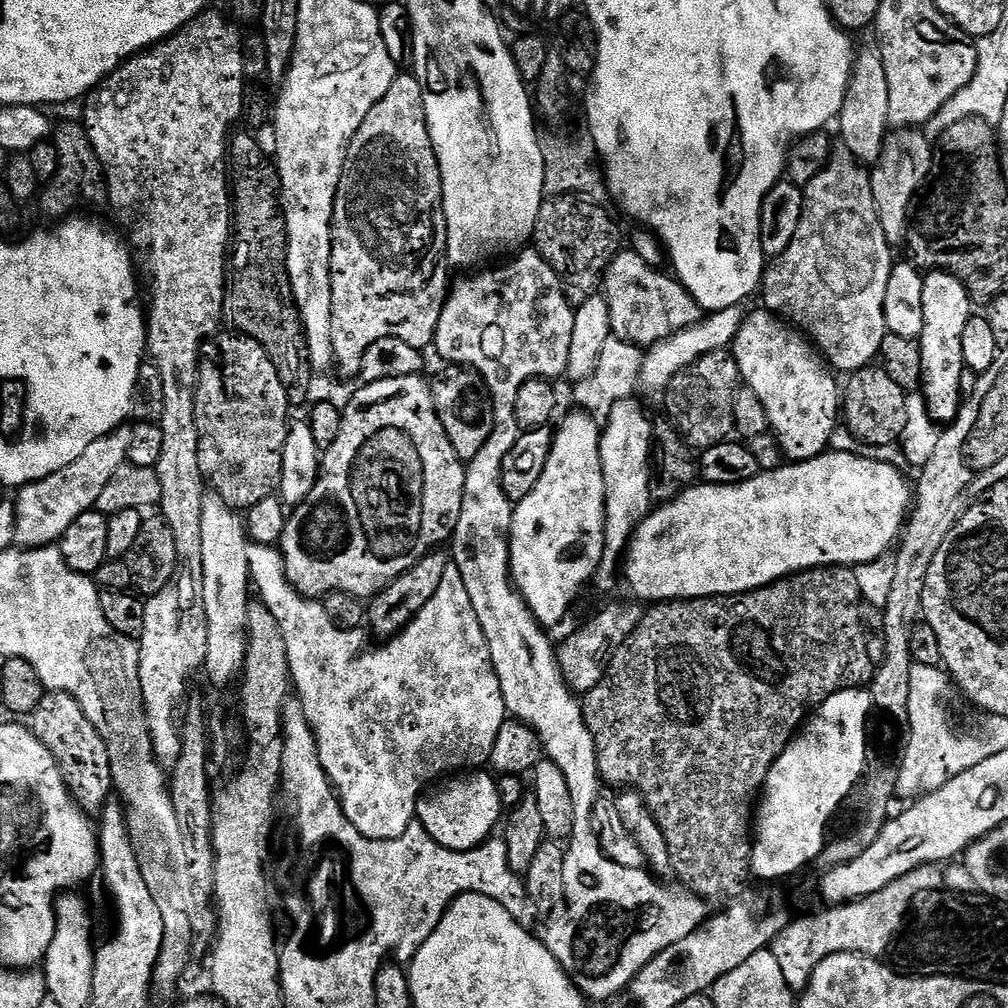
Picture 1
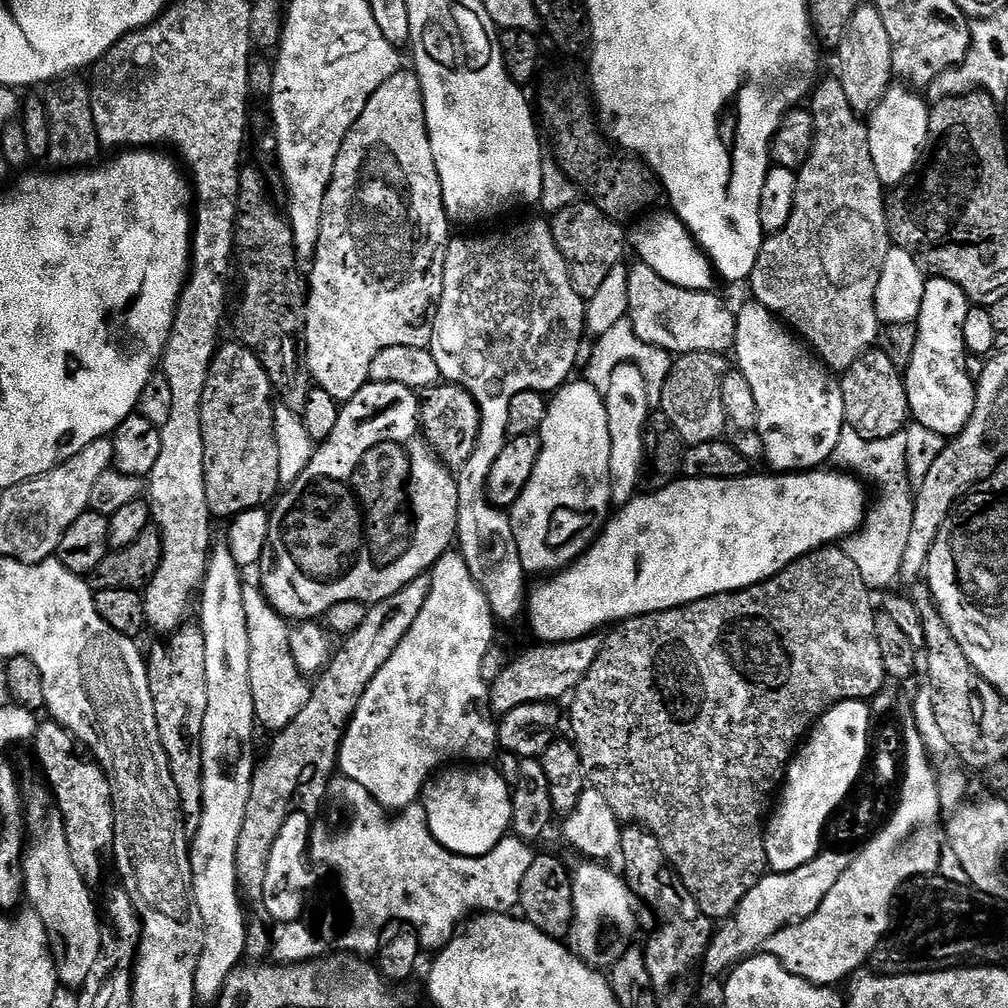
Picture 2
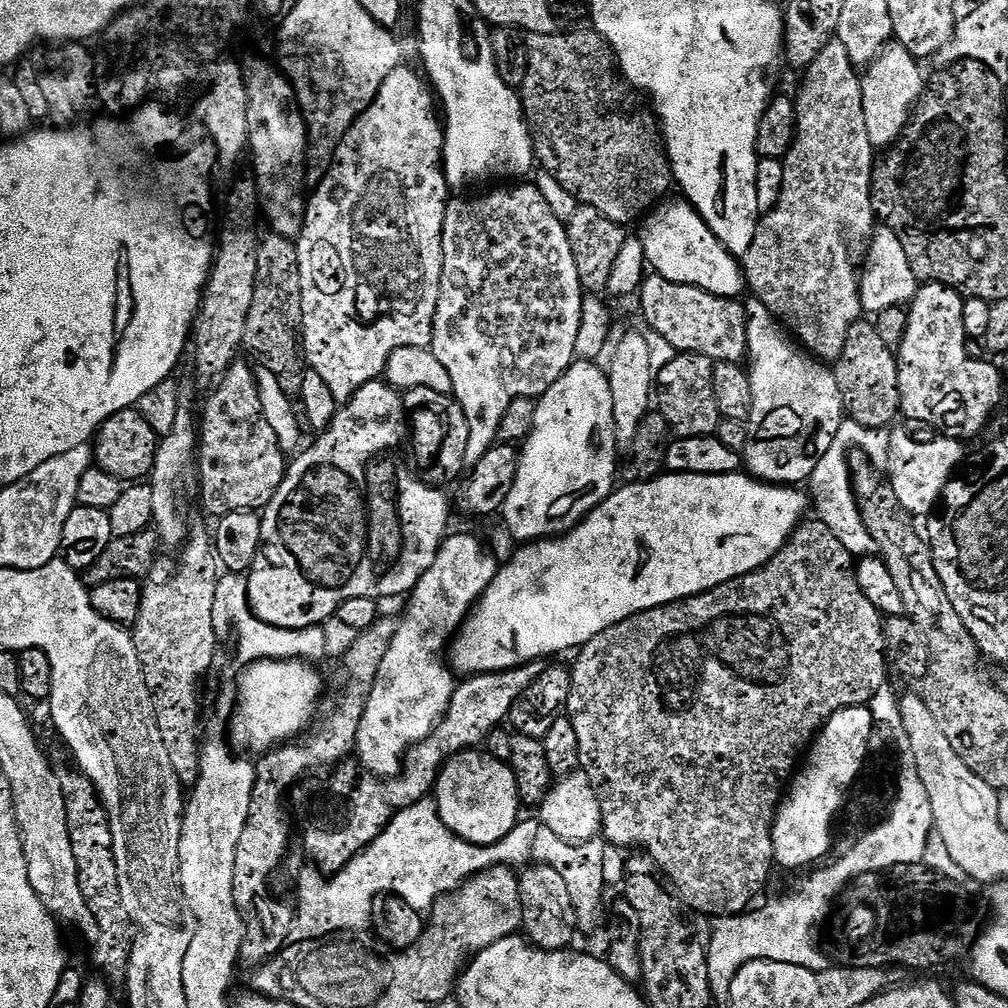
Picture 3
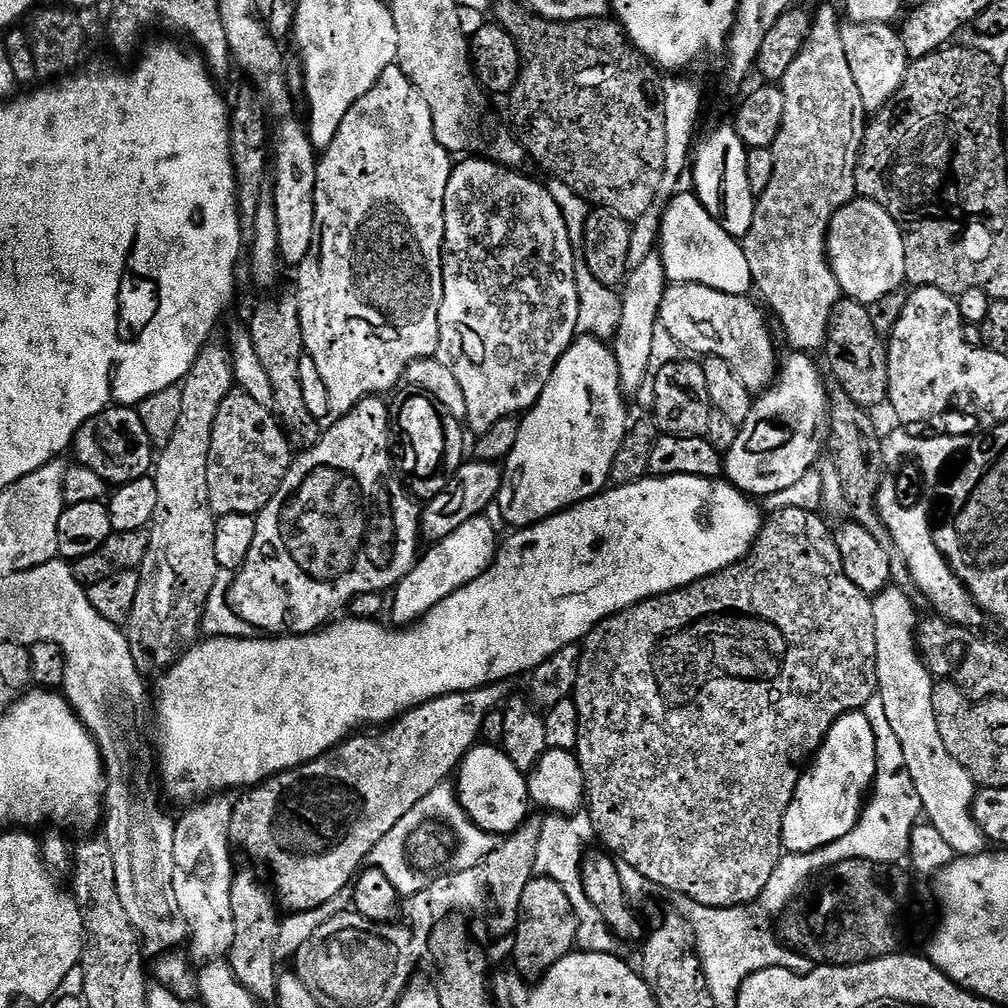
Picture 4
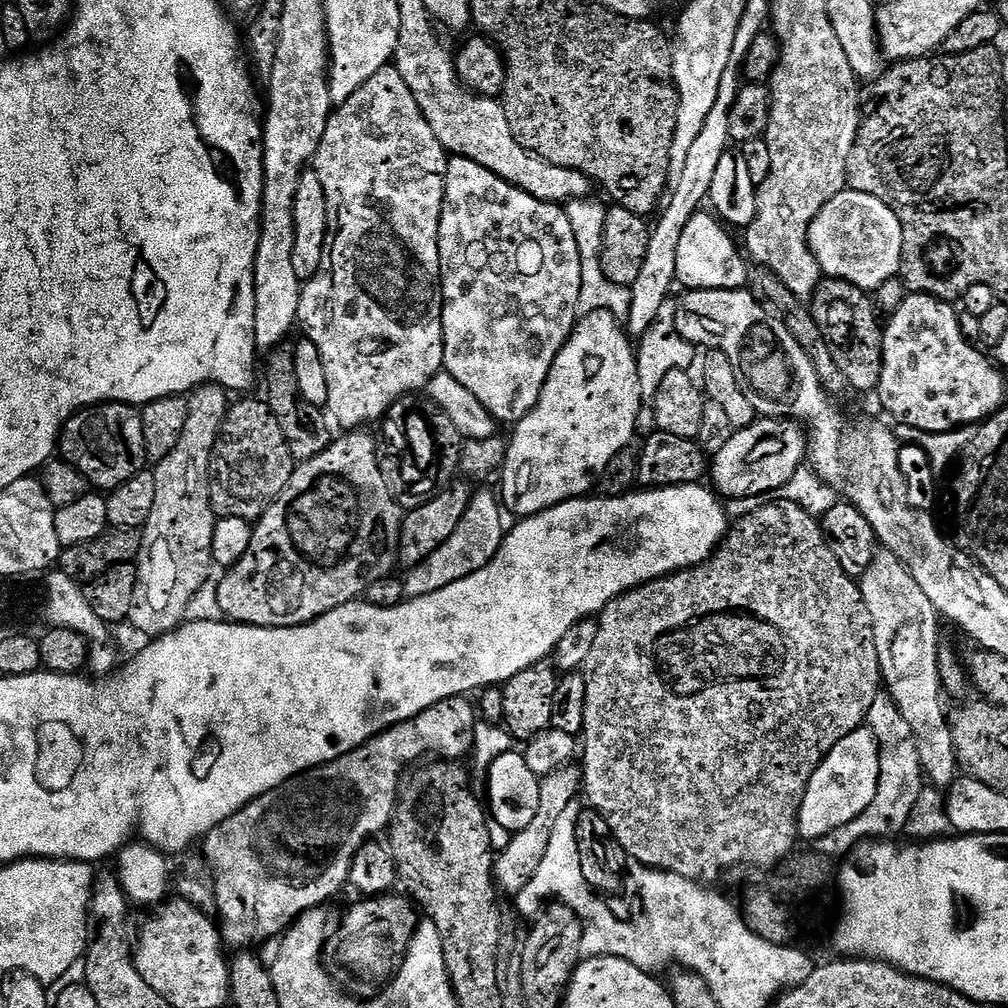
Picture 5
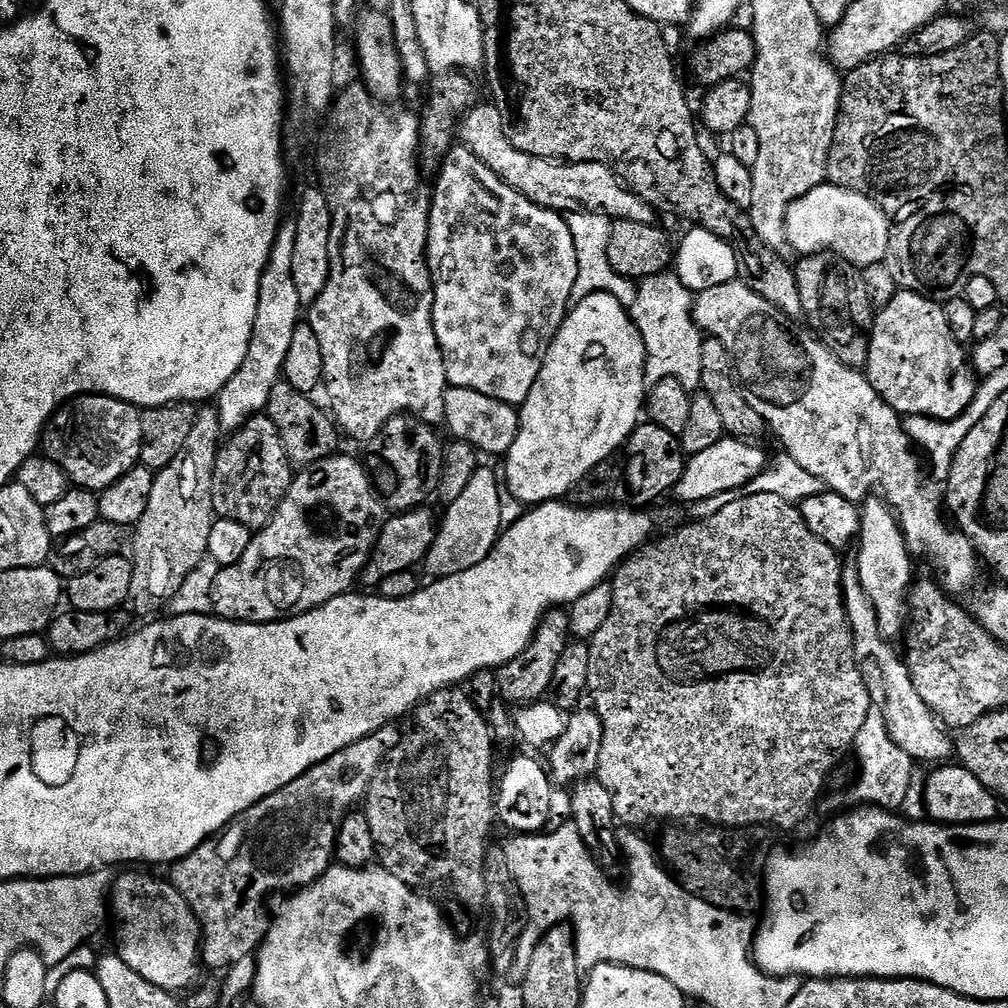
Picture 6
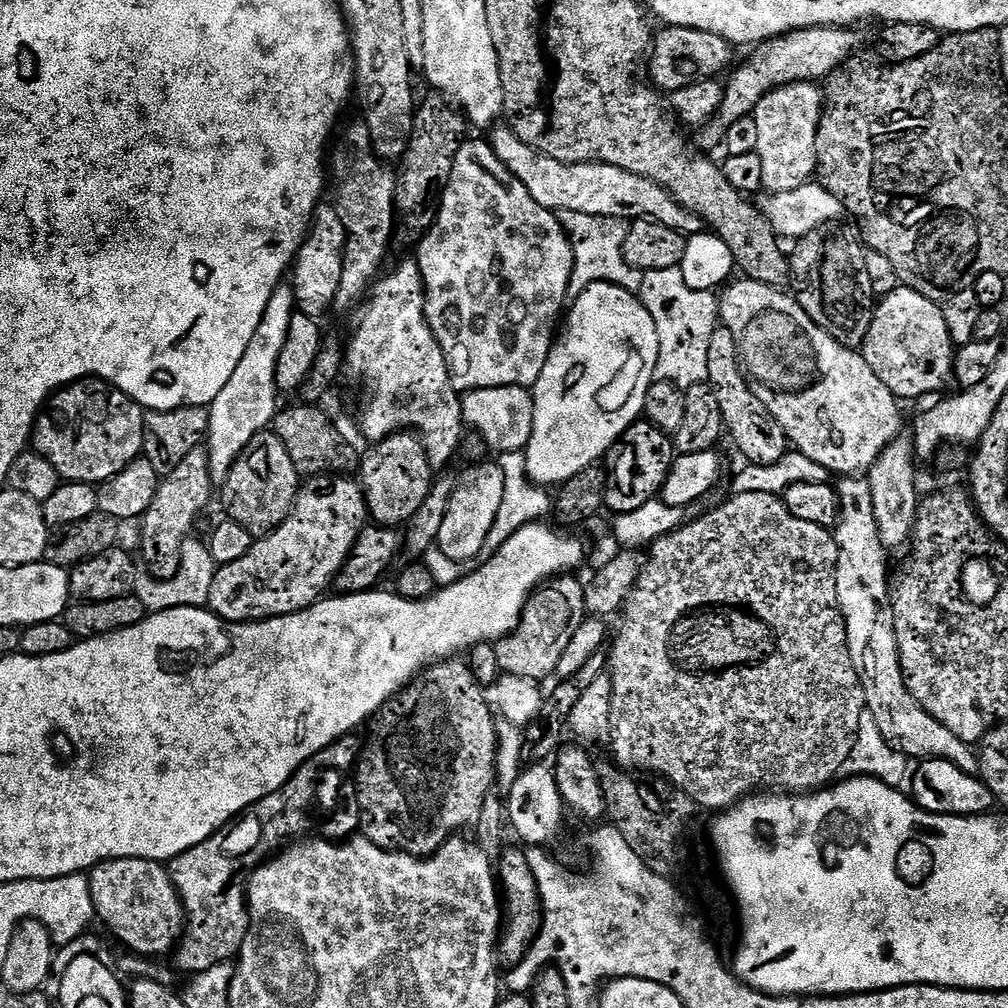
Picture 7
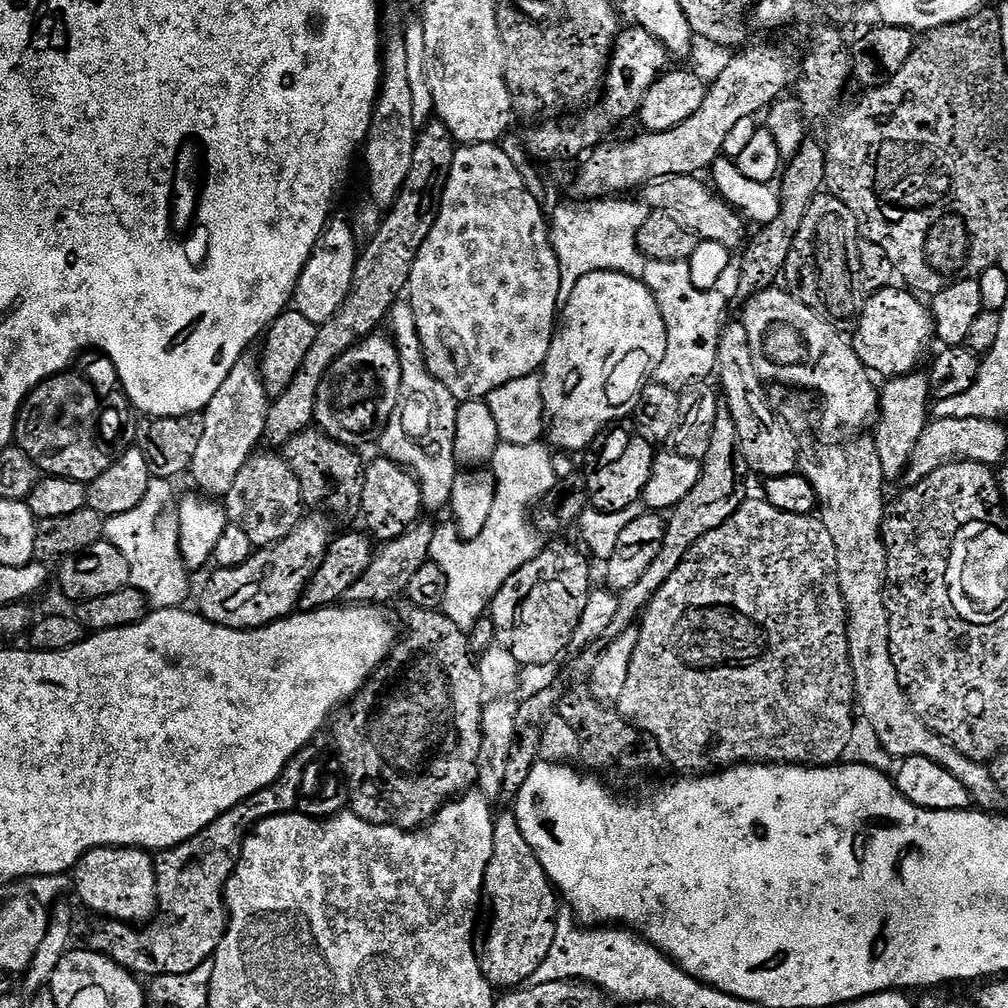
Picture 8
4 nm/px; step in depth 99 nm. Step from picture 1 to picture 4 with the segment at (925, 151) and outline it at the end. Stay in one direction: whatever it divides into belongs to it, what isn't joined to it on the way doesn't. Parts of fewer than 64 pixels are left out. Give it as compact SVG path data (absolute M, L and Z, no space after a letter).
M845 23L842 27L842 42L846 46L846 56L850 62L850 71L854 73L854 82L858 82L858 94L865 109L870 113L879 108L887 109L900 95L904 79L908 77L910 57L904 47L904 37L895 32L892 24Z

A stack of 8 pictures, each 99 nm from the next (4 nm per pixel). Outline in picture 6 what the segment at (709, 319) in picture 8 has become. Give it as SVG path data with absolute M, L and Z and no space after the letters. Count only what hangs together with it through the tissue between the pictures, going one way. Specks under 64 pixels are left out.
M671 271L659 272L639 281L637 297L630 307L630 315L643 336L648 350L645 364L645 383L654 385L663 378L678 378L682 386L696 390L702 384L702 346L706 339L696 319L692 317L694 293Z

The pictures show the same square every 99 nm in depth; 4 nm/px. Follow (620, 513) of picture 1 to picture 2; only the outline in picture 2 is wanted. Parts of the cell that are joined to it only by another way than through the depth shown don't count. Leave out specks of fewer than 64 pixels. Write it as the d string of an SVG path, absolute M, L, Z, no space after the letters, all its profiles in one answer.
M632 364L615 368L604 389L607 426L610 431L610 476L613 505L623 506L637 493L640 470L644 468L644 430L652 413L652 394L646 390L642 372Z

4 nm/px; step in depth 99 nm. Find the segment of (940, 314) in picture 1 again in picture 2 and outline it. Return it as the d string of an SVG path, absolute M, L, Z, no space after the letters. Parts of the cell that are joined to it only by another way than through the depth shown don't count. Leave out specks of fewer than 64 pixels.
M946 278L925 279L922 310L916 319L916 345L910 366L902 375L911 419L926 431L955 438L970 422L976 405L977 381L968 373L970 353L964 346L964 327L970 301L962 286Z

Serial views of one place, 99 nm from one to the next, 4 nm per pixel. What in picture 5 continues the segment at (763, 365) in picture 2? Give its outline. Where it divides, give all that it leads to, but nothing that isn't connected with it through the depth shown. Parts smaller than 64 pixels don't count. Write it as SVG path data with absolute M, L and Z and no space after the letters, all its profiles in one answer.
M756 418L741 430L733 431L730 442L722 446L710 460L710 480L721 497L743 497L778 493L788 484L806 460L806 432L791 418Z

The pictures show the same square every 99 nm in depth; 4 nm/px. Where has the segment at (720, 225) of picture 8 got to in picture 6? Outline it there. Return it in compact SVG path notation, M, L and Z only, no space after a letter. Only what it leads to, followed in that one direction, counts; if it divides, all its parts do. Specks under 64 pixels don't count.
M481 103L464 115L458 136L463 147L470 149L482 162L486 162L486 166L490 166L490 170L494 170L494 174L498 174L498 178L505 180L511 188L518 190L538 206L551 208L553 212L561 214L580 209L599 212L613 221L657 223L657 209L643 200L638 192L633 192L608 165L547 160L518 150L518 146L514 146L514 142L510 142L508 137L505 113L501 109L500 112L492 104Z

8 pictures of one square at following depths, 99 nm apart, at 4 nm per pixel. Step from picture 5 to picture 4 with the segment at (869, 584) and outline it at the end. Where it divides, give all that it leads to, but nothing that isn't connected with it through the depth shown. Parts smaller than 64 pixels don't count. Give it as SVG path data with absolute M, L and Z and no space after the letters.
M889 586L876 593L872 600L874 610L874 638L876 642L876 686L886 706L886 715L891 723L891 729L902 744L906 758L906 770L914 780L914 787L921 798L923 815L929 823L936 827L953 847L957 857L977 856L985 851L986 837L972 813L972 804L976 801L978 785L971 774L946 750L946 742L942 742L942 734L938 730L938 718L932 705L932 689L934 677L932 671L924 663L918 647L918 617L912 600L897 586Z

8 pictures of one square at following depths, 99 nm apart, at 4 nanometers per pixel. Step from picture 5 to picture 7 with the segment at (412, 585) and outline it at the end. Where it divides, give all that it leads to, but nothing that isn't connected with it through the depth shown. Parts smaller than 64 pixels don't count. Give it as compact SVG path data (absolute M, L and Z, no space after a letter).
M473 463L464 473L459 473L456 489L450 498L450 510L446 510L442 530L438 530L436 539L436 548L447 560L465 562L474 559L480 551L485 551L504 494L504 478L499 463L488 463Z

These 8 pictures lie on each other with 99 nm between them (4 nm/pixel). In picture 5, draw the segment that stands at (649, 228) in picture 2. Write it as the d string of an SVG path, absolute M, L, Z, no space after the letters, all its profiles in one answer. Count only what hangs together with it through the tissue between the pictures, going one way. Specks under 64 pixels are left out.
M696 212L689 222L679 229L680 241L674 245L677 254L677 281L680 284L684 283L683 287L688 290L744 288L750 280L750 271L748 272L747 266L744 265L745 257L742 252L740 257L735 242L728 237L729 229L715 215L707 216L705 212Z

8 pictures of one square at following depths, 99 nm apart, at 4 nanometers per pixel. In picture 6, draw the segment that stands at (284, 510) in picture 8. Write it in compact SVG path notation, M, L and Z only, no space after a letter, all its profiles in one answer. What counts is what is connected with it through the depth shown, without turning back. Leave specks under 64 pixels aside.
M261 414L252 417L238 432L227 437L216 455L214 499L227 519L242 522L253 530L265 528L292 485L293 465L288 463L286 446L274 421Z

